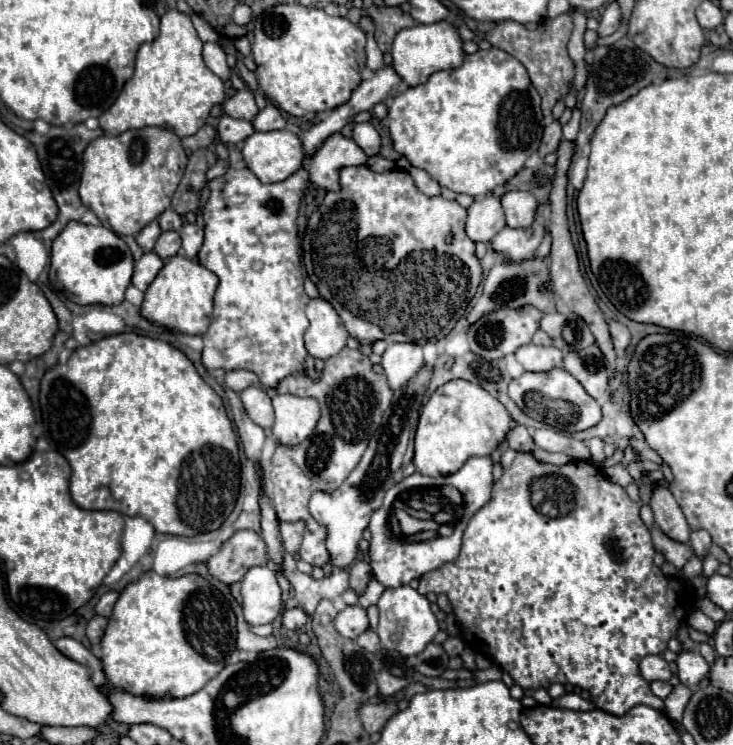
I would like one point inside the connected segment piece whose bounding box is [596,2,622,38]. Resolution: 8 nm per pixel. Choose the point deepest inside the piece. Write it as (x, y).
(610, 21)

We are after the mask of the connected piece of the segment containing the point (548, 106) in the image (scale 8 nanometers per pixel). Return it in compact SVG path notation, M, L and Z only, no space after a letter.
M560 14L560 16L552 18L552 20L544 20L532 32L524 24L508 20L508 22L498 22L492 30L488 30L484 34L484 38L492 46L512 54L514 58L518 58L524 64L524 68L530 74L530 80L532 80L534 88L542 96L542 112L544 112L544 116L550 116L554 104L558 100L566 98L566 94L570 92L570 84L574 80L574 62L570 60L570 56L566 52L570 32L572 32L570 14Z

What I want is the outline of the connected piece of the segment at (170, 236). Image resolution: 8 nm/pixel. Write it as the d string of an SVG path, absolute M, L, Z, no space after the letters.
M162 232L156 246L154 246L154 252L162 258L162 260L168 260L170 256L176 256L180 252L180 236L178 232Z

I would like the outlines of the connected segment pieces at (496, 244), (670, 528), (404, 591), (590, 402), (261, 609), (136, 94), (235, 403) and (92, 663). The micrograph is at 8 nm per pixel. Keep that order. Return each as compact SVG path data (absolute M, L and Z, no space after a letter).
M540 204L540 212L530 230L520 230L520 228L514 230L508 226L504 230L500 230L490 240L492 250L498 252L506 262L526 262L526 258L532 258L544 236L542 210L544 210L544 204Z
M652 488L652 498L650 498L650 506L654 510L654 522L656 526L672 540L688 544L690 540L690 526L678 506L678 502L674 500L674 496L668 492L668 488Z
M410 586L386 588L376 606L378 606L378 616L380 616L376 634L380 638L380 644L386 650L394 650L402 656L416 656L434 640L434 636L438 632L438 620L430 608L430 602L426 600L426 596L418 594L418 590L414 590Z
M560 366L550 372L524 372L520 378L510 382L508 394L528 416L532 416L534 420L542 420L564 432L592 428L602 418L598 402L590 398L582 384L574 376L566 374L566 370Z
M254 566L242 580L242 608L248 624L268 624L280 614L282 590L270 566Z
M166 10L160 18L160 34L140 46L134 76L124 84L116 102L100 116L100 128L108 136L118 136L132 128L168 128L180 138L196 134L210 116L212 106L226 98L224 82L204 64L202 40L188 14Z
M226 392L228 394L228 400L230 400L230 406L232 406L232 416L234 416L234 422L236 422L236 428L238 428L238 436L240 436L240 442L244 446L244 454L246 458L258 468L262 470L262 446L264 446L264 430L260 426L256 426L248 416L246 416L246 410L240 402L240 396L234 394L234 392Z
M58 638L54 644L66 658L70 658L70 660L74 660L74 662L78 662L78 664L82 664L82 666L92 670L92 680L94 680L96 688L104 688L106 686L106 676L102 672L102 664L88 648L84 648L74 638Z

